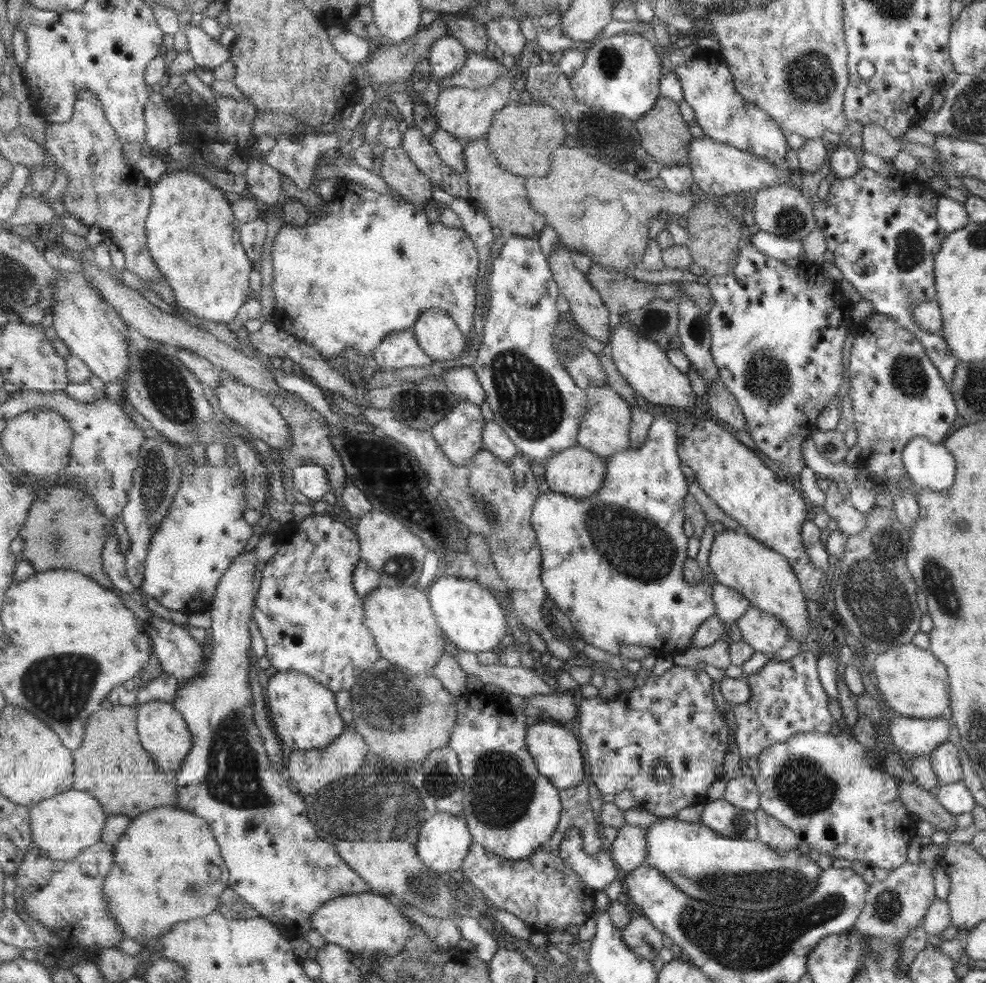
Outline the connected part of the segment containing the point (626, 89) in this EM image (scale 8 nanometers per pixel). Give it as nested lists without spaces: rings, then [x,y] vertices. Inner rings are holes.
[[[626,32],[598,38],[588,45],[585,64],[570,79],[581,102],[624,115],[627,120],[638,121],[654,108],[662,96],[661,70],[661,60],[651,43],[639,34]]]

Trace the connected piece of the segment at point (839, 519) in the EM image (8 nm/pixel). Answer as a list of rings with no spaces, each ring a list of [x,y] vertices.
[[[834,478],[830,480],[824,492],[822,510],[828,514],[832,527],[839,529],[844,535],[854,535],[864,529],[864,514],[843,501]]]

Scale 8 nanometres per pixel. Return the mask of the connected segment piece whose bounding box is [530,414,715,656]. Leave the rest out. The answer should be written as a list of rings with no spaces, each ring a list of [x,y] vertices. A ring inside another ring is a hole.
[[[667,414],[655,415],[643,446],[616,452],[607,460],[607,474],[597,494],[577,498],[546,490],[534,504],[530,519],[542,550],[543,584],[555,606],[572,620],[583,642],[615,655],[623,646],[640,645],[657,650],[657,655],[675,656],[688,650],[699,625],[715,616],[712,587],[691,584],[684,575],[689,536],[683,524],[690,482],[681,464],[675,420]]]

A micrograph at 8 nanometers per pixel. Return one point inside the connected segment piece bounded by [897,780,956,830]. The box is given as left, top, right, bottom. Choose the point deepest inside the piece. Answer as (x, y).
(922, 804)

